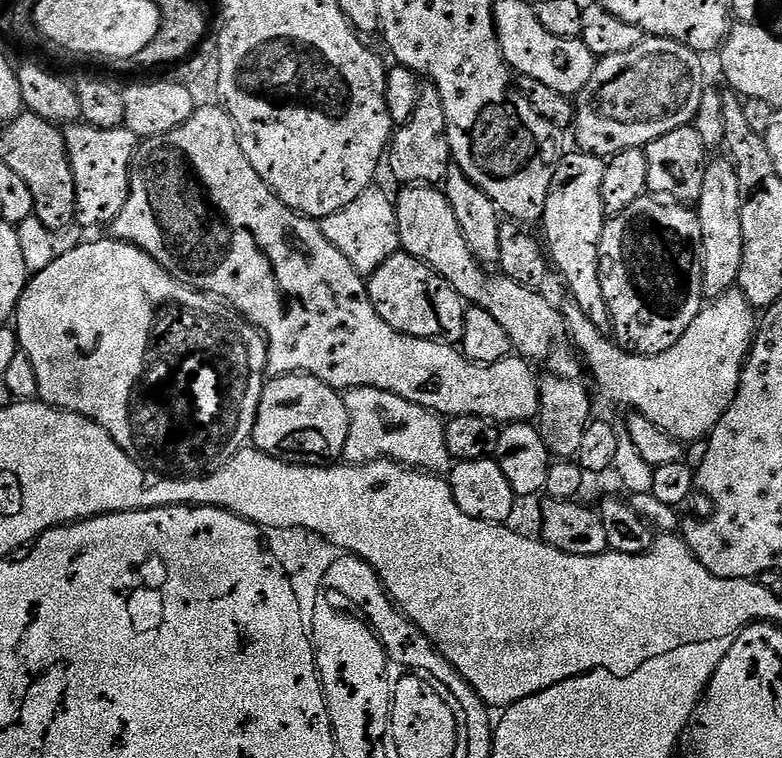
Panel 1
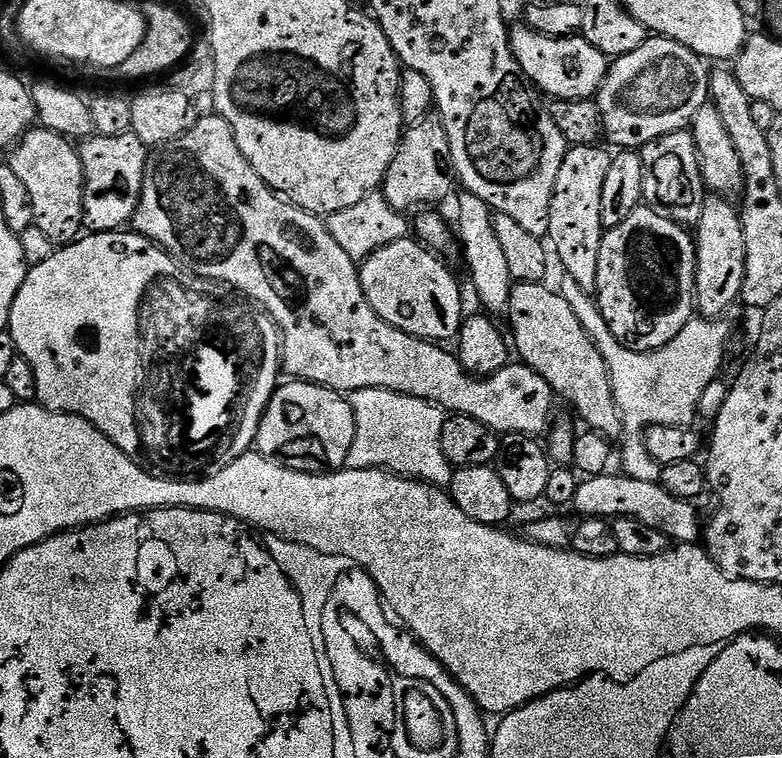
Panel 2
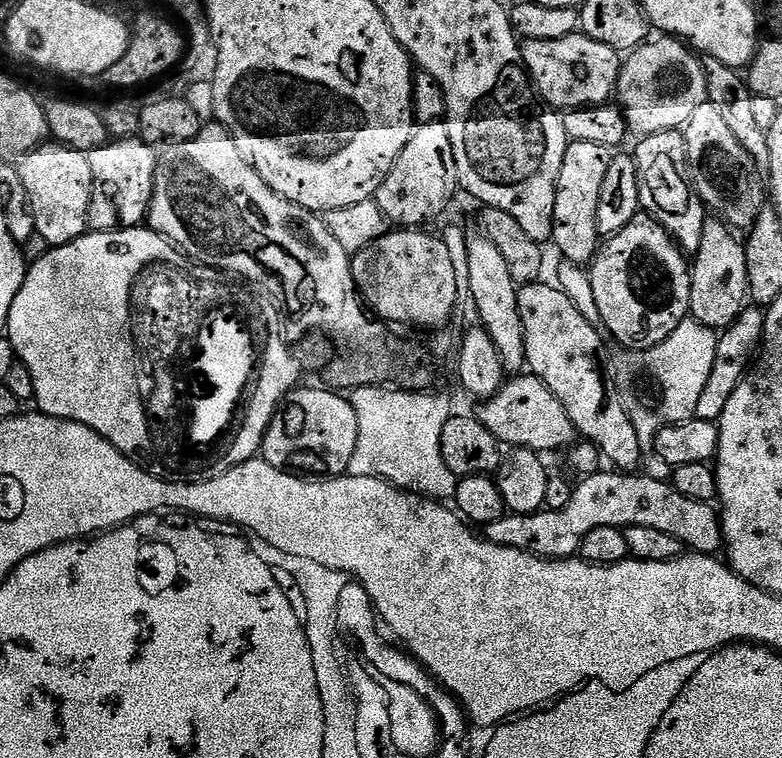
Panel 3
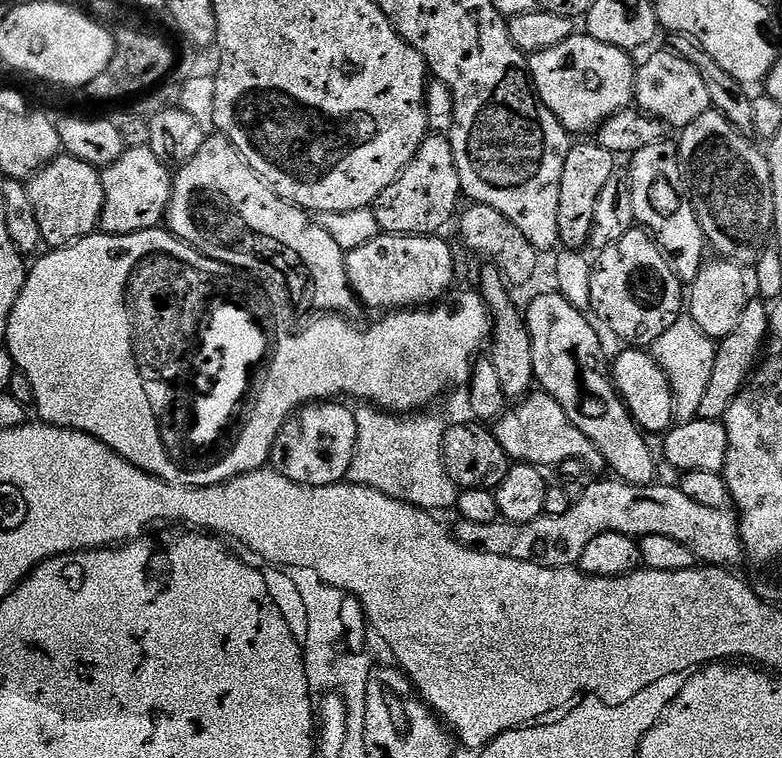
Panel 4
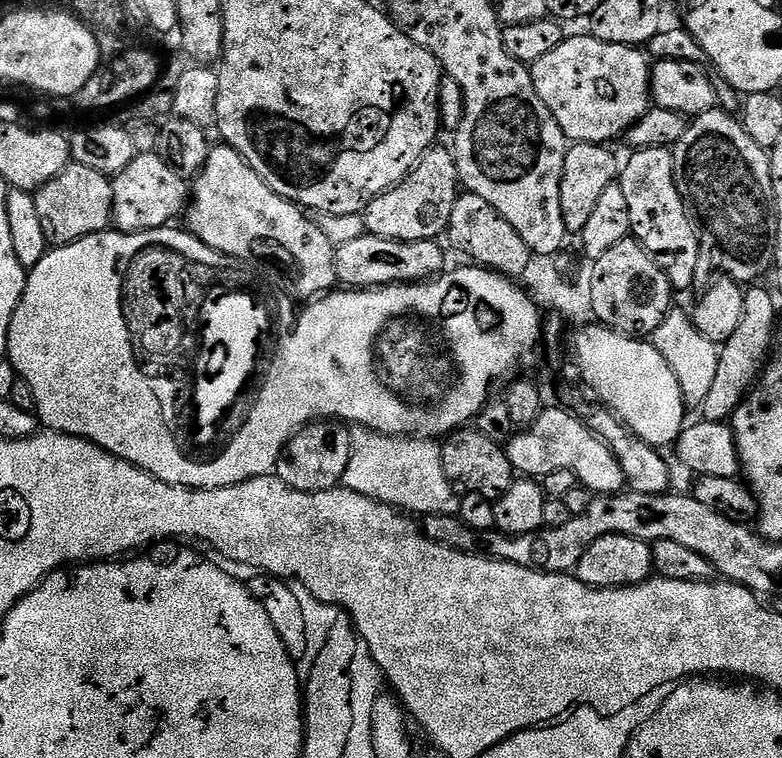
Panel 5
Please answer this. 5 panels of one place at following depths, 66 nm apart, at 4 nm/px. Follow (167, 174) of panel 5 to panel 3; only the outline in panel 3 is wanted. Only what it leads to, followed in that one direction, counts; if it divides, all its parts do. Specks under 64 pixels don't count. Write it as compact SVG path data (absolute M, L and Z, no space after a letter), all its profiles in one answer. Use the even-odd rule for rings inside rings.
M140 138L112 140L88 153L90 174L94 174L88 227L94 232L119 232L122 228L141 227L152 207L156 181L157 149Z

